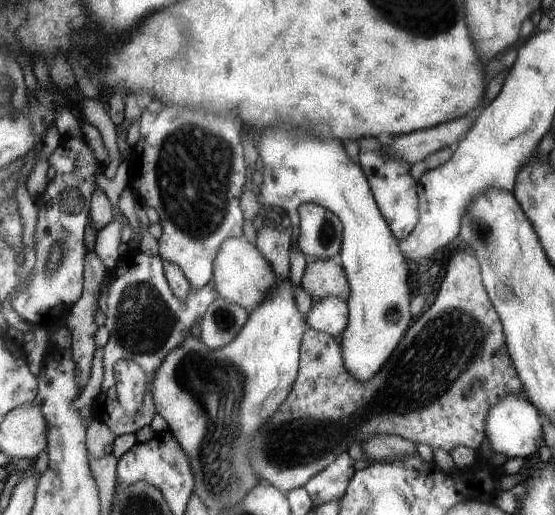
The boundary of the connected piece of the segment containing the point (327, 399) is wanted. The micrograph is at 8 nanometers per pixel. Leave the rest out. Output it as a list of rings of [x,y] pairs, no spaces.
[[[463,251],[461,253],[455,253],[451,257],[451,261],[449,261],[447,275],[443,279],[443,286],[440,292],[432,303],[433,307],[409,329],[409,333],[405,335],[405,341],[401,341],[401,345],[397,347],[397,353],[393,353],[393,359],[389,359],[385,367],[381,369],[381,373],[377,373],[377,377],[373,377],[373,381],[369,381],[369,383],[357,381],[345,367],[342,344],[337,343],[334,335],[309,327],[304,335],[300,357],[300,372],[292,392],[280,405],[280,408],[256,431],[250,443],[249,457],[252,461],[252,468],[260,477],[260,481],[271,483],[277,489],[287,494],[292,489],[304,486],[313,476],[316,476],[320,471],[329,467],[337,457],[343,452],[347,452],[351,441],[356,440],[362,445],[365,440],[371,440],[372,435],[399,436],[411,440],[413,443],[425,443],[431,447],[435,447],[435,449],[443,448],[448,450],[453,445],[464,445],[477,451],[479,445],[481,445],[481,441],[483,441],[483,437],[487,436],[484,433],[484,427],[488,409],[492,408],[492,405],[496,404],[496,401],[499,401],[504,395],[511,393],[523,395],[524,393],[523,382],[520,380],[519,375],[515,375],[515,366],[511,365],[512,358],[508,353],[503,326],[499,321],[499,317],[495,315],[495,311],[493,311],[493,307],[491,307],[485,291],[486,289],[483,289],[483,285],[481,285],[480,265],[477,258]]]

